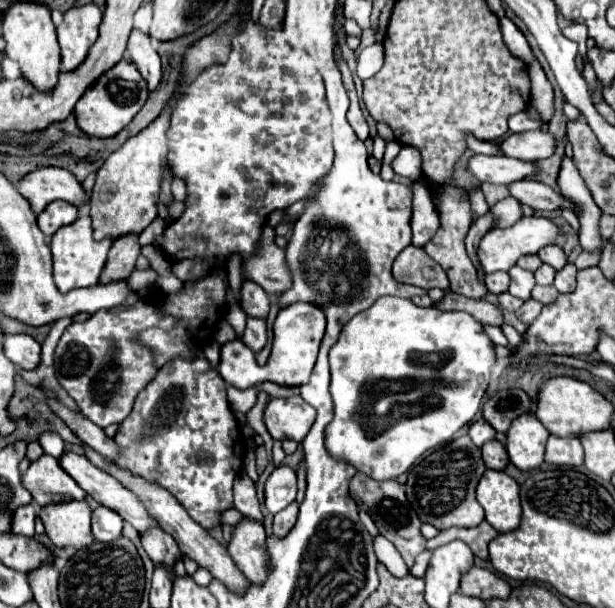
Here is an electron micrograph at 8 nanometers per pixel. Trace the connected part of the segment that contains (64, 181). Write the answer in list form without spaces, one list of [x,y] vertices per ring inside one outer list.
[[[44,167],[28,173],[18,183],[18,191],[30,201],[36,215],[56,199],[64,199],[72,205],[82,205],[90,197],[74,179],[74,175],[60,167]]]

